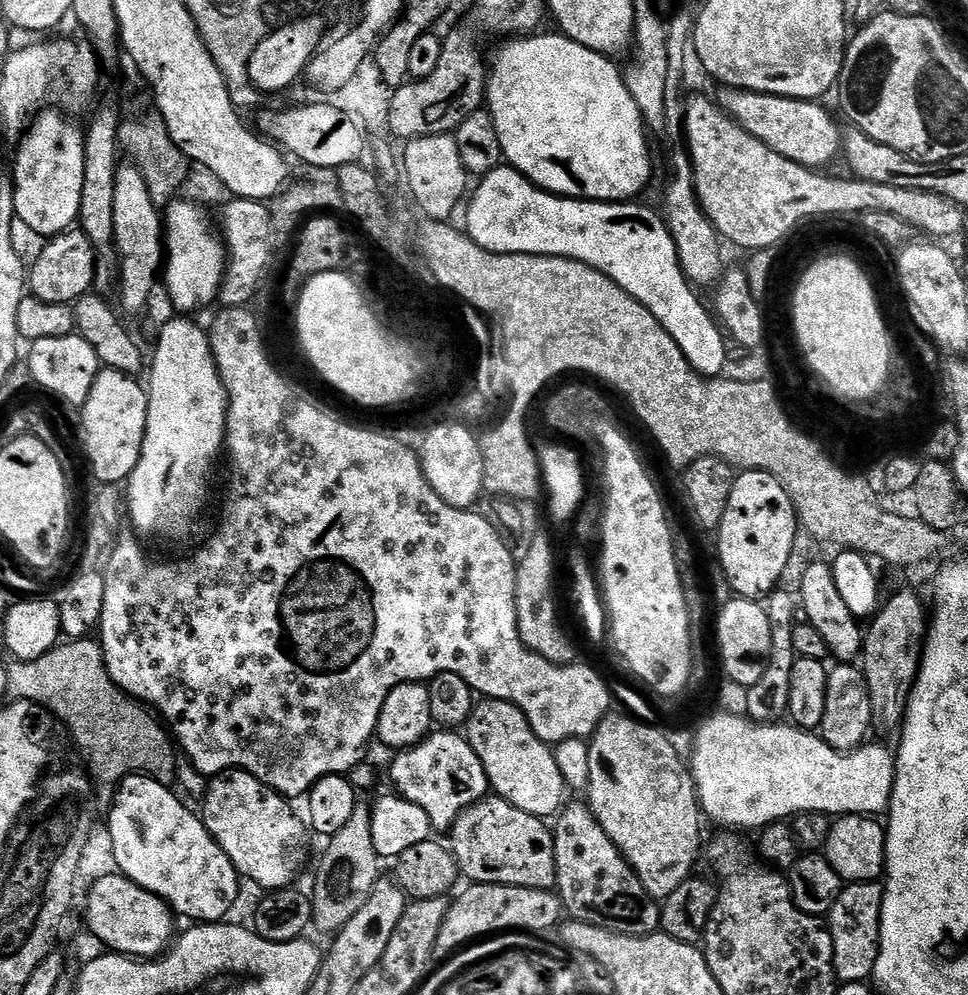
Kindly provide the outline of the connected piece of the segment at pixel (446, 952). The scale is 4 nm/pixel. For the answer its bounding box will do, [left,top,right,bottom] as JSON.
[435,884,562,957]

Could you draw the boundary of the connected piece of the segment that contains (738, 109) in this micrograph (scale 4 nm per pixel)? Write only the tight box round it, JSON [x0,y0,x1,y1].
[718,88,842,170]

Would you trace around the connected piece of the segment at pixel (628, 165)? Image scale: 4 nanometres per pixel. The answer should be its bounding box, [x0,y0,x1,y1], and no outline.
[486,34,652,202]

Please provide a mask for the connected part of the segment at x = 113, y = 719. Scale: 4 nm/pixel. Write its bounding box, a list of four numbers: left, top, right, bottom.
[7,639,178,805]

